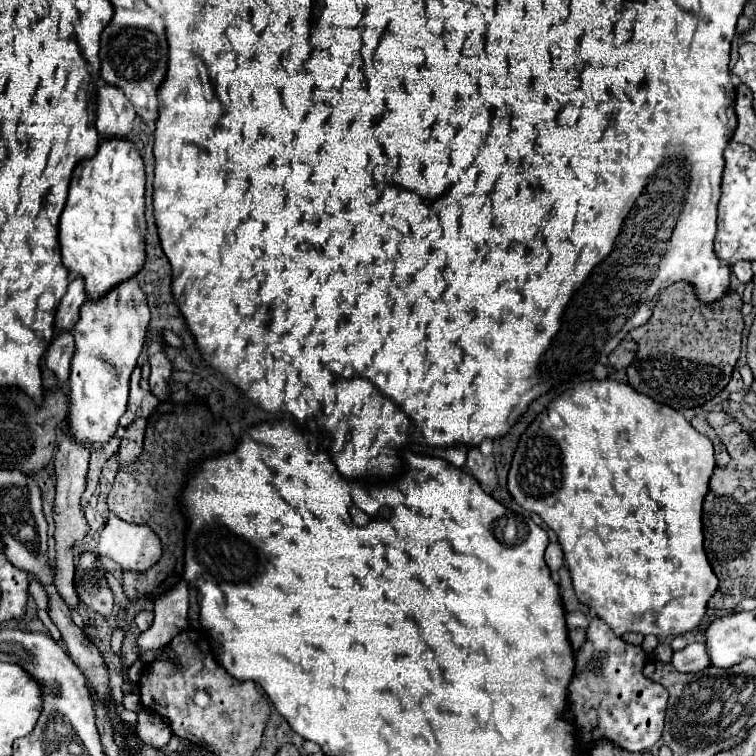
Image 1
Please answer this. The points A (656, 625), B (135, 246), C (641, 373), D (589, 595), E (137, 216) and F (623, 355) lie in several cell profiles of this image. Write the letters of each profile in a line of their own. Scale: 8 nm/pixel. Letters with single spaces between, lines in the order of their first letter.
A D
B E
C
F

